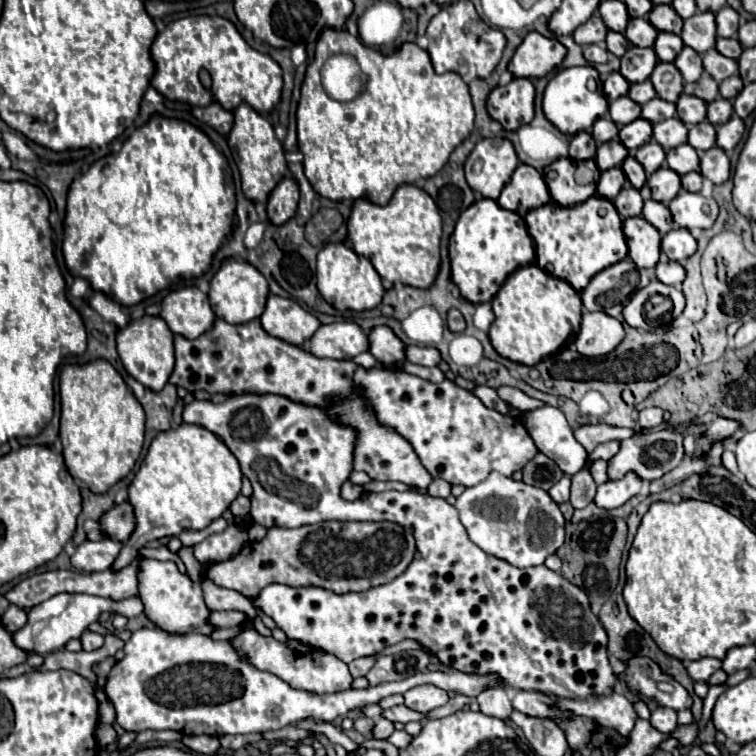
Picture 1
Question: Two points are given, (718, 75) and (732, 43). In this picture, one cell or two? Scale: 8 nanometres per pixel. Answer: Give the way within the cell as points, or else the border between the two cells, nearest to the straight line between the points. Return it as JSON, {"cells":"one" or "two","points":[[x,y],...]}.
{"cells":"two","points":[[715,47],[716,50],[718,50],[718,52],[722,54],[722,56],[734,58],[734,60],[738,61]]}

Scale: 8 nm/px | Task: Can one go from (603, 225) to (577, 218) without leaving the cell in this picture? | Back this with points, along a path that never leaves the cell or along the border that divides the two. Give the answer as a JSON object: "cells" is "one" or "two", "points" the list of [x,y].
{"cells":"one","points":[[584,210]]}

